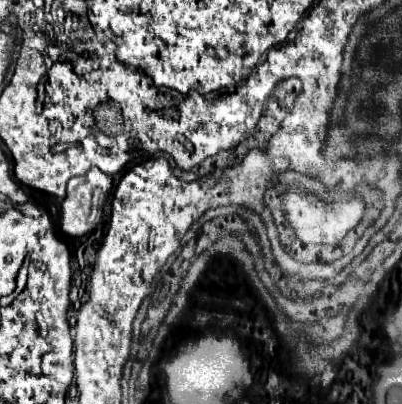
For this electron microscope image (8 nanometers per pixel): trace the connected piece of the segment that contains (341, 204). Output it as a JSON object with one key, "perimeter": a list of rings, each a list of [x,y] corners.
{"perimeter":[[[289,189],[283,195],[283,207],[287,213],[289,223],[295,227],[297,237],[303,243],[339,243],[347,231],[351,231],[363,217],[363,201],[361,199],[349,199],[349,201],[337,201],[337,203],[321,203],[313,197],[301,197],[295,193],[295,189]]]}

